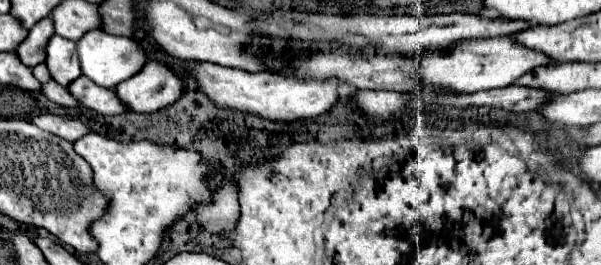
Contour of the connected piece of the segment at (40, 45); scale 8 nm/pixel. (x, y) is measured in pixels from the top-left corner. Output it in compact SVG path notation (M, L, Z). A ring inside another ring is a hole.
M44 18L42 22L38 22L38 26L34 26L34 30L30 30L30 38L26 38L26 42L22 42L22 46L16 48L18 56L28 68L34 68L36 64L46 60L46 44L52 36L54 22L52 18Z

